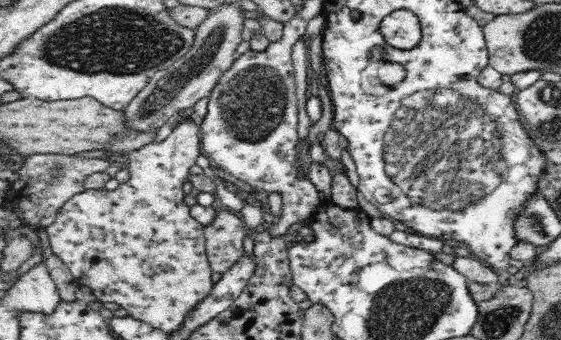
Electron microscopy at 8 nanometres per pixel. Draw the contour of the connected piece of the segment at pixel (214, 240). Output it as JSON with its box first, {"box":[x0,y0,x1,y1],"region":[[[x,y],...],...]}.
{"box":[204,210,245,274],"region":[[[216,210],[212,221],[204,225],[207,260],[213,274],[225,274],[243,257],[245,225],[231,210]]]}

